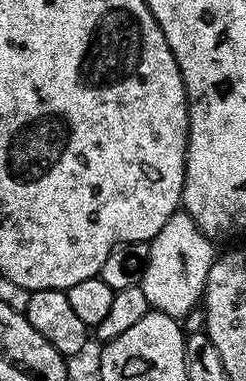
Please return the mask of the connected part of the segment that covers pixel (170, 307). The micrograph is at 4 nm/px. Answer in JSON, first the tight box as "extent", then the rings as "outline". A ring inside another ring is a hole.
{"extent":[142,212,216,320],"outline":[[[184,212],[174,214],[149,241],[148,268],[144,268],[142,291],[148,296],[151,310],[159,310],[182,320],[202,301],[202,293],[208,280],[208,272],[216,257],[215,243]]]}

